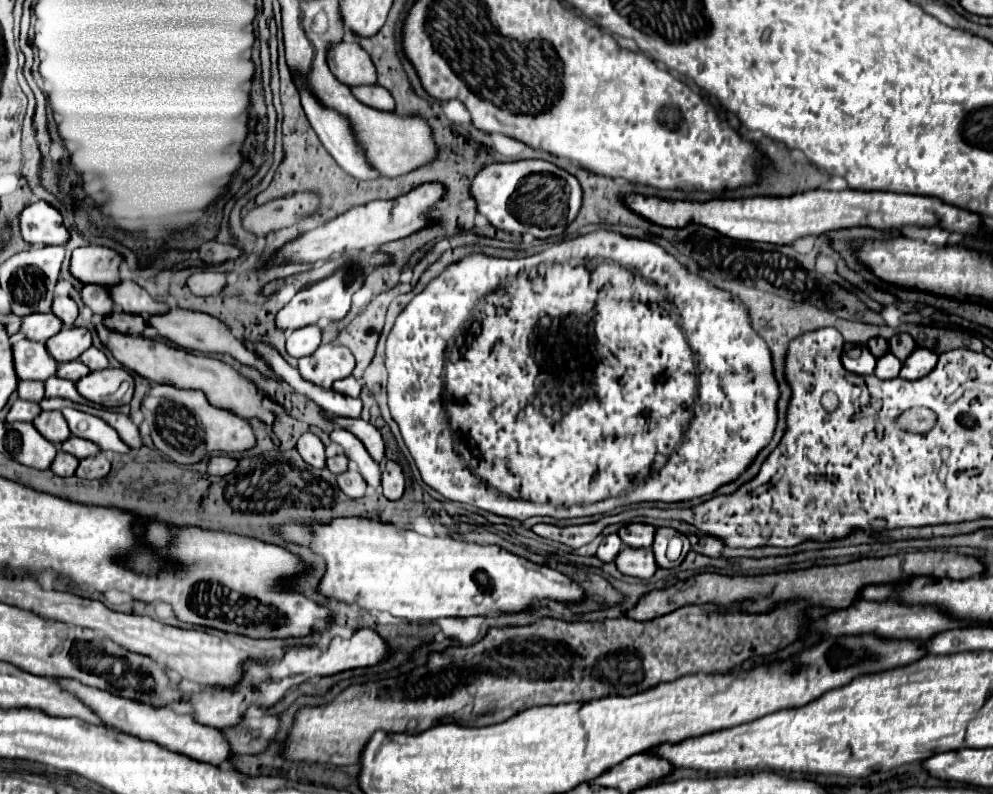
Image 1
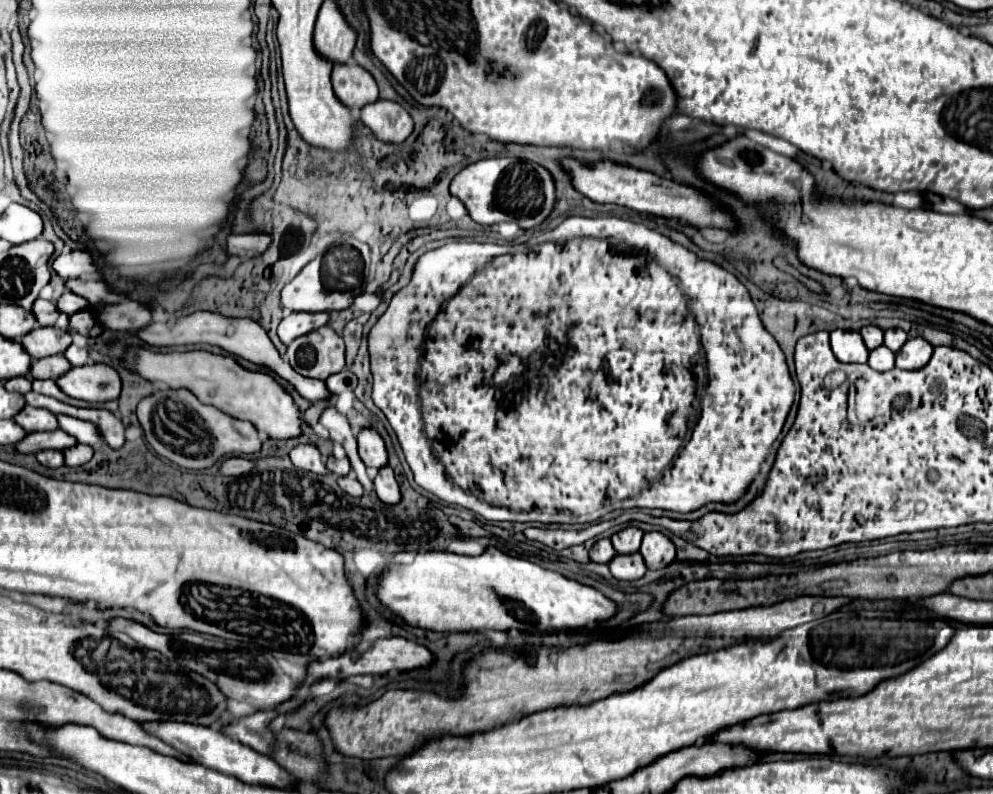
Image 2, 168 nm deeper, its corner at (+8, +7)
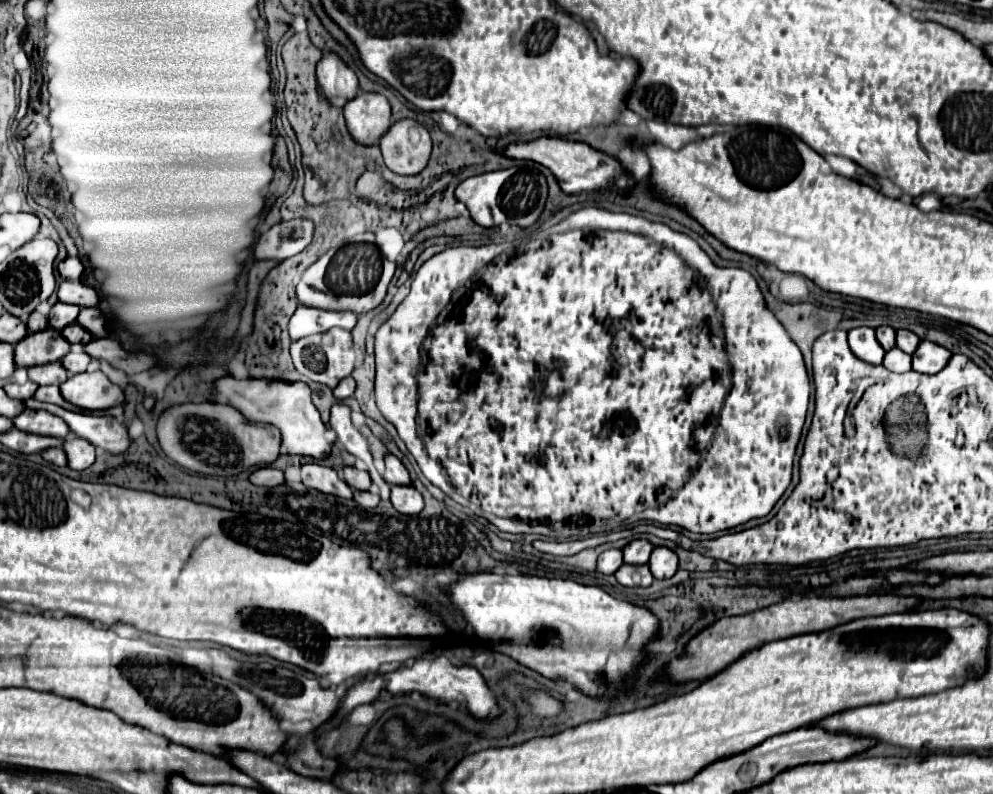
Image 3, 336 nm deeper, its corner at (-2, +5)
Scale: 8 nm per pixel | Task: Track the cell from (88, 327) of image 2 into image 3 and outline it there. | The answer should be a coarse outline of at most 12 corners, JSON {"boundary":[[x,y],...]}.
{"boundary":[[78,323],[64,327],[68,343],[88,343],[92,335]]}

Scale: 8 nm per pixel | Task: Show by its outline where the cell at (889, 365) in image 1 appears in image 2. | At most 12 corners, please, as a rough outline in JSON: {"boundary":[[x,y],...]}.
{"boundary":[[880,345],[870,351],[874,371],[894,369],[894,353]]}

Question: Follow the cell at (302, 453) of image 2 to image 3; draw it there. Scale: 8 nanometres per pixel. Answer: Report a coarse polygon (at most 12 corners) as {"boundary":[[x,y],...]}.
{"boundary":[[318,463],[302,465],[302,483],[324,495],[352,499],[336,471]]}

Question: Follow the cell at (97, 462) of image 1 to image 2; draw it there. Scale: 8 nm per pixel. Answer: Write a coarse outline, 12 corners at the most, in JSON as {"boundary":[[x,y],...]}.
{"boundary":[[74,445],[64,451],[68,467],[88,463],[94,449]]}

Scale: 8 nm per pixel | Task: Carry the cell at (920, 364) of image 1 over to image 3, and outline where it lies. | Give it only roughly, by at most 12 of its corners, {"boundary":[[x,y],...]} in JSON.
{"boundary":[[932,341],[912,353],[914,371],[940,371],[952,353]]}

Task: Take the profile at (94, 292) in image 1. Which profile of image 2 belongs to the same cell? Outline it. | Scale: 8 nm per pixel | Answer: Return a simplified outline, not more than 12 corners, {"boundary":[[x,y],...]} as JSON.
{"boundary":[[72,291],[56,301],[60,311],[72,315],[86,309],[88,301]]}

